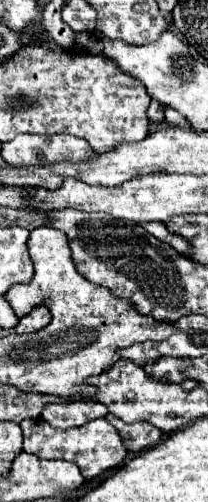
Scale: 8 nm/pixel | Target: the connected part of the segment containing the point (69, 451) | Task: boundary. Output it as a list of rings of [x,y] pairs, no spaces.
[[[38,417],[38,419],[22,421],[20,427],[24,431],[24,451],[26,453],[32,453],[42,459],[74,461],[86,479],[92,479],[100,475],[102,471],[118,467],[126,457],[126,449],[122,445],[118,431],[106,419],[94,419],[82,427],[72,427],[72,429],[54,429],[50,423]]]

